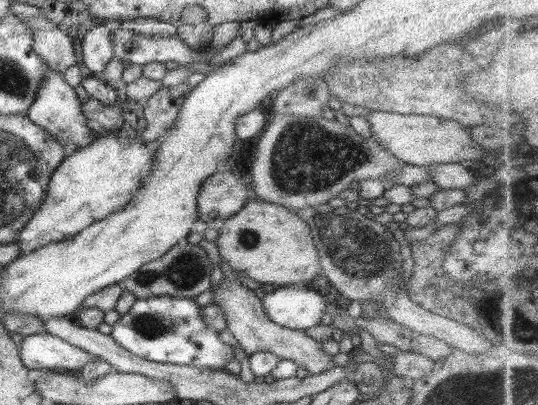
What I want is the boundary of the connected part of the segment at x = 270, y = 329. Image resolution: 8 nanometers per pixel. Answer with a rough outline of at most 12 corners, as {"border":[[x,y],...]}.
{"border":[[223,277],[211,305],[249,356],[290,360],[309,375],[335,357],[301,330],[271,322],[254,292]]}

